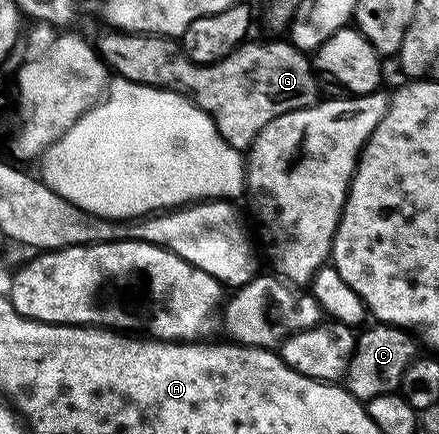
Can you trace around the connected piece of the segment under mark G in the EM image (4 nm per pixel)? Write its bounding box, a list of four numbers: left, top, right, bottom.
[94,30,322,147]

